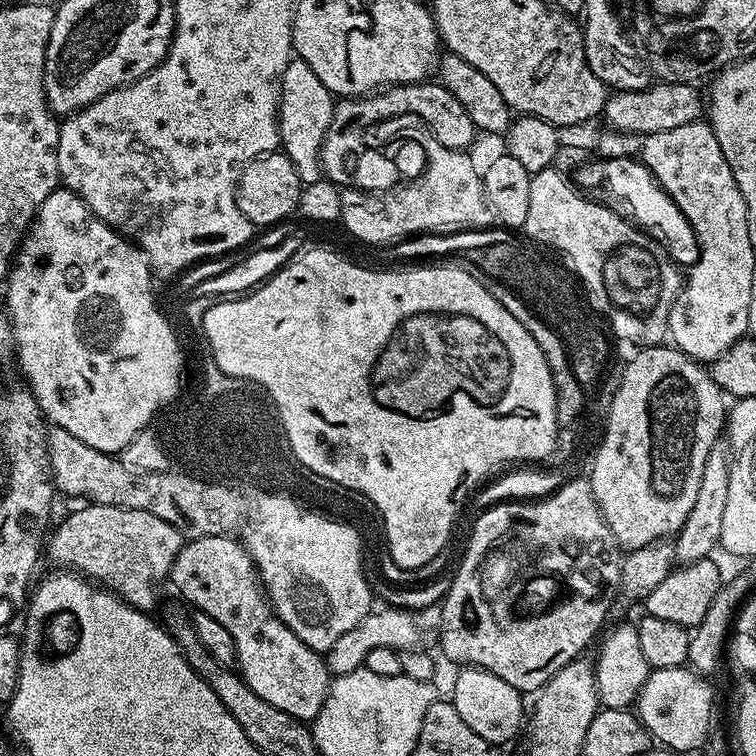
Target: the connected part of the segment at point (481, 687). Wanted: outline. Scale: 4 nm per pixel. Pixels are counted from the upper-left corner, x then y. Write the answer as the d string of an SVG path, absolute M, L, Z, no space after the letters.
M464 666L457 672L460 673L452 684L450 699L462 717L462 722L466 722L466 726L470 726L474 734L497 746L510 743L519 732L521 735L526 724L526 704L524 708L525 697L518 689L484 668Z

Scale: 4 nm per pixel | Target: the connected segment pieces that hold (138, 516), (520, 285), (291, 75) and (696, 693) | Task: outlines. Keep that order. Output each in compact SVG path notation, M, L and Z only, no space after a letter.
M85 503L84 508L80 508L77 512L72 512L60 525L55 525L54 531L46 540L46 556L56 563L61 569L71 571L105 587L109 592L113 592L115 596L119 596L121 600L125 600L130 607L137 608L139 612L151 613L152 607L160 600L160 587L166 584L166 581L172 575L172 567L174 566L174 558L178 558L178 554L183 550L186 543L186 537L180 529L175 528L170 522L162 522L162 518L158 518L155 514L146 514L146 510L126 510L122 506L106 506L105 504Z
M489 226L483 230L450 232L447 236L421 234L415 238L399 241L395 245L394 251L400 256L461 256L465 260L461 260L465 265L471 266L477 273L485 272L483 275L487 279L496 280L502 286L509 288L514 295L522 298L524 304L531 306L532 313L539 316L543 324L550 326L554 330L554 334L560 336L560 341L563 342L564 348L568 352L568 360L572 363L574 378L578 378L578 382L586 390L592 390L592 387L603 378L604 367L608 364L610 332L605 321L589 302L588 293L584 291L580 281L563 263L560 265L555 264L552 260L547 260L540 253L543 251L539 247L533 246L527 239L517 235L515 231L506 230L501 232L502 234L499 231L501 232L499 227Z
M293 58L286 66L286 74L282 74L280 87L280 111L276 125L280 131L280 148L298 170L301 185L318 182L322 179L320 166L320 147L328 133L332 121L334 97L322 82L318 82L318 74L310 70L310 66L302 59Z
M691 667L682 668L653 668L649 671L646 682L638 694L634 711L646 726L657 745L671 748L673 753L692 752L700 750L707 740L707 736L714 728L712 723L712 688L707 679L698 672L693 672Z

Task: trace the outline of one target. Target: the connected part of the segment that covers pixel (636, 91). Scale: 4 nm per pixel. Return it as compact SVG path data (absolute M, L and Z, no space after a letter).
M653 83L653 88L641 86L616 90L609 95L604 104L602 120L613 132L629 132L630 134L662 134L662 130L674 130L677 126L695 124L701 119L706 104L700 100L700 92L695 83L669 84Z

